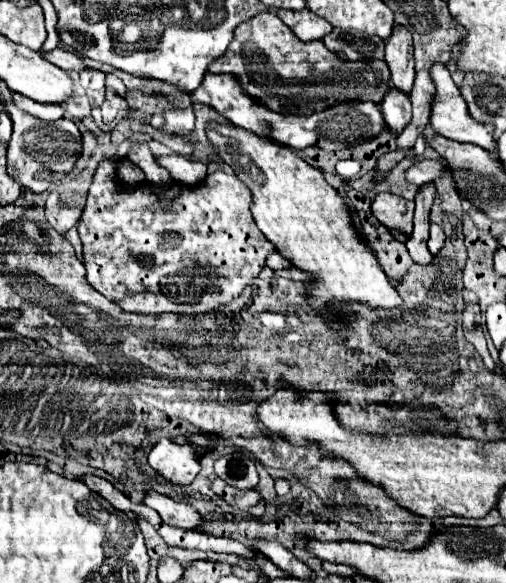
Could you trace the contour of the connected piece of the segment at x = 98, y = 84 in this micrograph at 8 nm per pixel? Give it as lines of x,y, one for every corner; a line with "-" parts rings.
83,70
81,72
81,86
91,90
103,90
105,88
105,74
99,70

